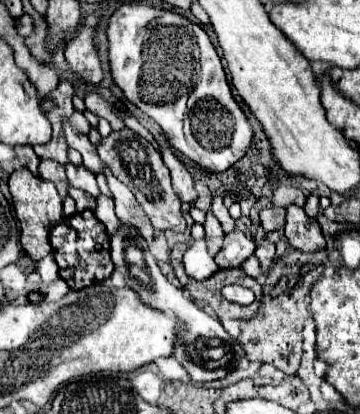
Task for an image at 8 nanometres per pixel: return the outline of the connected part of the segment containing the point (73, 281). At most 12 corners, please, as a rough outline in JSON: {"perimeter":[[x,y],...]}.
{"perimeter":[[92,210],[64,216],[50,244],[74,290],[114,270]]}

